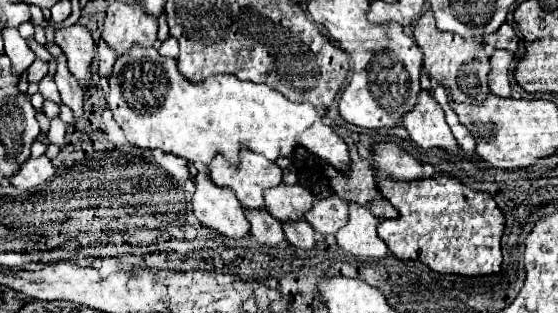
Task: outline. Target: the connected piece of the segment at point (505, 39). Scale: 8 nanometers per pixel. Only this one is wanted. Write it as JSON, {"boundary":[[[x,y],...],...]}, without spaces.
{"boundary":[[[504,23],[494,35],[486,35],[484,43],[494,49],[506,49],[512,53],[518,51],[518,37],[516,37],[512,25],[508,25],[508,23]]]}

